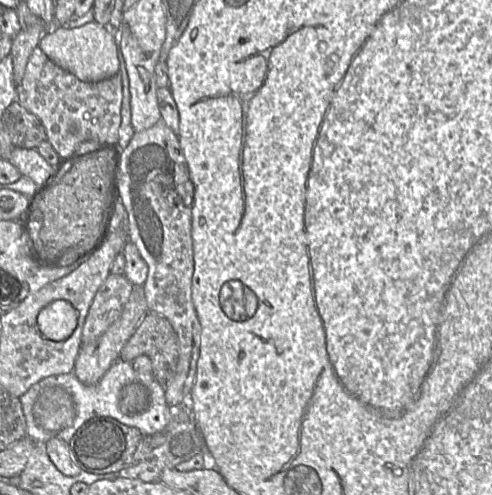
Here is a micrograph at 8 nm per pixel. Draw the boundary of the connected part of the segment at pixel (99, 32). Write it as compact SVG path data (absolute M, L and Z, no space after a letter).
M94 21L73 29L54 28L41 37L38 47L53 63L83 82L98 82L119 72L119 50L114 34L111 29Z

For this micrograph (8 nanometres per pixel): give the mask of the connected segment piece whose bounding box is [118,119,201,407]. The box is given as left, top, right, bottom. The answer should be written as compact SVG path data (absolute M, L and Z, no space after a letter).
M162 119L149 129L136 132L123 148L118 175L119 198L127 212L128 241L138 249L148 267L143 284L149 312L165 317L178 339L178 362L173 379L165 387L165 399L170 407L180 406L190 395L196 377L200 354L201 324L192 301L194 272L193 242L191 237L191 209L194 187L177 134Z

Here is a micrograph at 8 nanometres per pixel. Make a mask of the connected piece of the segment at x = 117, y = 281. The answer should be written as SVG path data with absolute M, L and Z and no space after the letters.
M111 274L97 290L82 331L82 345L98 339L119 318L133 284L124 274Z

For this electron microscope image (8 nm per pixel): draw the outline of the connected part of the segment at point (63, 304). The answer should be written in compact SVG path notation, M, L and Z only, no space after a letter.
M54 300L40 310L37 325L47 339L65 340L77 326L77 311L66 300Z

